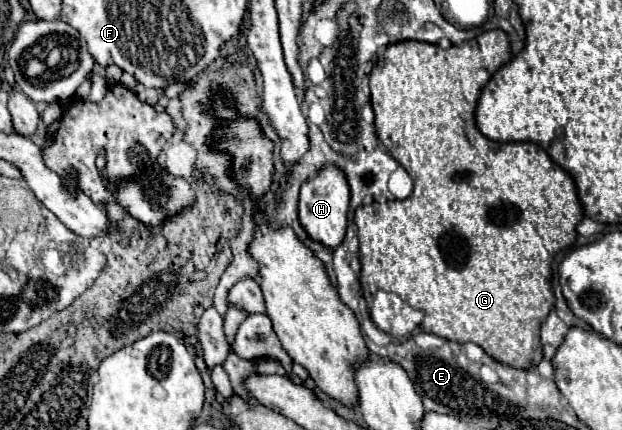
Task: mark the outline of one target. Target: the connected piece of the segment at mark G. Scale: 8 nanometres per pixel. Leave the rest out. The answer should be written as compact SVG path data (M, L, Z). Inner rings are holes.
M502 30L482 32L474 40L462 42L458 46L450 46L446 50L436 46L436 44L428 44L428 42L404 40L404 42L390 44L378 56L378 60L376 60L372 72L370 72L370 92L372 92L370 94L370 104L372 104L372 110L374 110L374 116L376 116L374 118L376 136L386 146L390 156L412 176L414 192L412 192L410 198L400 200L400 202L384 202L384 204L370 204L370 206L356 208L354 222L358 226L358 242L360 242L360 264L362 264L360 280L370 290L394 292L406 304L410 304L412 308L422 310L422 314L426 314L426 316L422 318L420 326L416 326L414 332L422 328L422 332L436 334L440 338L446 338L446 340L452 340L452 342L458 342L458 344L474 342L480 348L484 348L484 352L488 356L492 356L496 362L508 364L512 368L530 370L530 368L538 366L538 362L542 360L540 326L548 318L548 314L550 314L550 310L554 306L554 294L552 294L552 288L550 288L550 266L552 266L552 260L554 260L556 252L560 252L562 248L567 248L574 244L574 240L578 236L576 234L576 226L584 218L584 214L582 214L580 200L576 196L574 180L556 162L552 162L550 156L538 144L534 144L534 142L506 142L506 144L494 142L494 140L486 138L484 134L480 134L480 130L476 128L474 108L476 108L476 100L480 96L480 90L488 82L488 78L500 66L504 66L510 58L512 56L510 56L508 36Z

